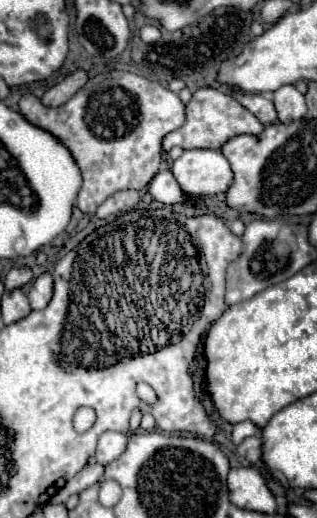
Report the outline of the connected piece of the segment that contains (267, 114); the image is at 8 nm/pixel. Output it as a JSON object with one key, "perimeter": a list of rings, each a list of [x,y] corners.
{"perimeter":[[[234,89],[230,95],[238,100],[238,103],[242,103],[250,113],[254,113],[256,119],[258,119],[262,125],[270,125],[270,123],[276,123],[276,121],[278,121],[276,111],[274,111],[274,103],[272,103],[270,99],[266,99],[264,95],[237,92],[238,91]]]}

